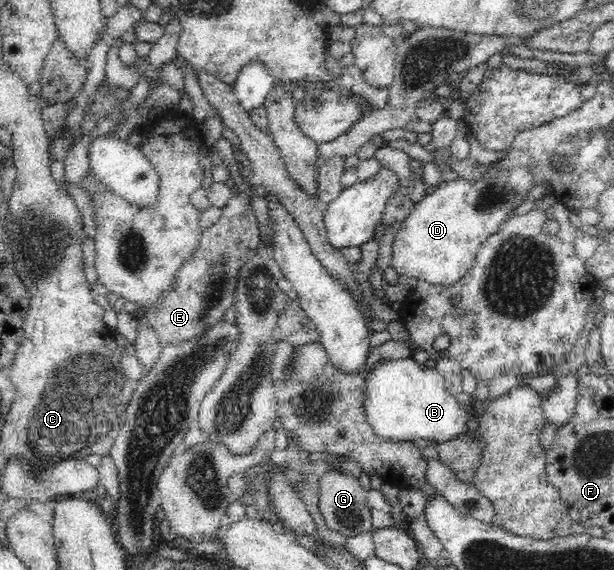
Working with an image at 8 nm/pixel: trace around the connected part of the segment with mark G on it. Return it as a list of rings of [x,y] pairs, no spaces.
[[[339,467],[327,468],[319,476],[319,495],[319,511],[329,529],[338,531],[345,537],[373,531],[372,514],[366,503],[366,490],[361,487],[357,478],[342,472]]]

